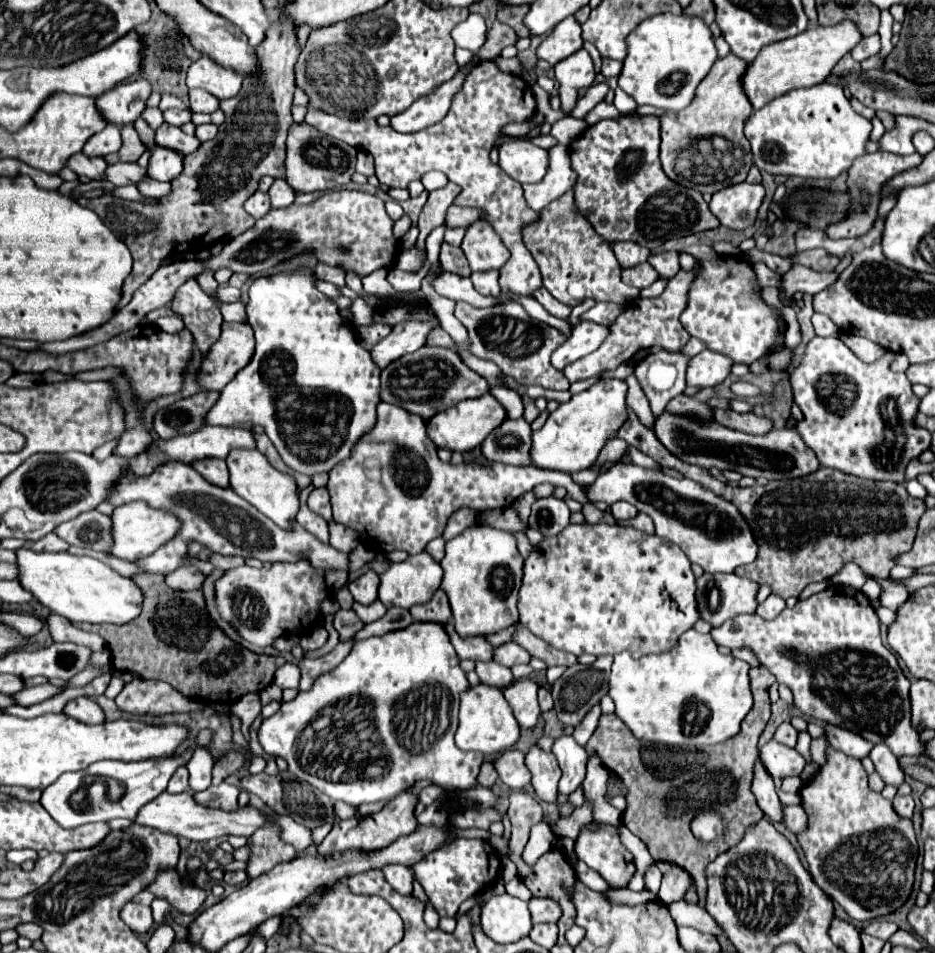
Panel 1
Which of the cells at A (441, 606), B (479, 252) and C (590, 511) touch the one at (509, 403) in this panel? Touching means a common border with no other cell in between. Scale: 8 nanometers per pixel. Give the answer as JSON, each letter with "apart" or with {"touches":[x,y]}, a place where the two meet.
{"A":"apart","B":"apart","C":"apart"}

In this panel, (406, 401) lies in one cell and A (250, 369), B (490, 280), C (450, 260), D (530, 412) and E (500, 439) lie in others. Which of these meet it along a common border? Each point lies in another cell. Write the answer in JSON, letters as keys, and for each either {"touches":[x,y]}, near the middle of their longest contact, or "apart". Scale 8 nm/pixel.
{"A":{"touches":[380,384]},"B":"apart","C":"apart","D":"apart","E":"apart"}

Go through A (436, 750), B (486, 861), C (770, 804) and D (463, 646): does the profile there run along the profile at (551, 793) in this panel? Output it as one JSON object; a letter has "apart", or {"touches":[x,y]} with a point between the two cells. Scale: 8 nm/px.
{"A":"apart","B":"apart","C":"apart","D":"apart"}

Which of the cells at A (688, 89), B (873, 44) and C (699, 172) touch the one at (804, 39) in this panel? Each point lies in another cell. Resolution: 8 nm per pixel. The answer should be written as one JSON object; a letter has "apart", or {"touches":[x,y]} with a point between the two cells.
{"A":"apart","B":{"touches":[857,44]},"C":{"touches":[742,88]}}

